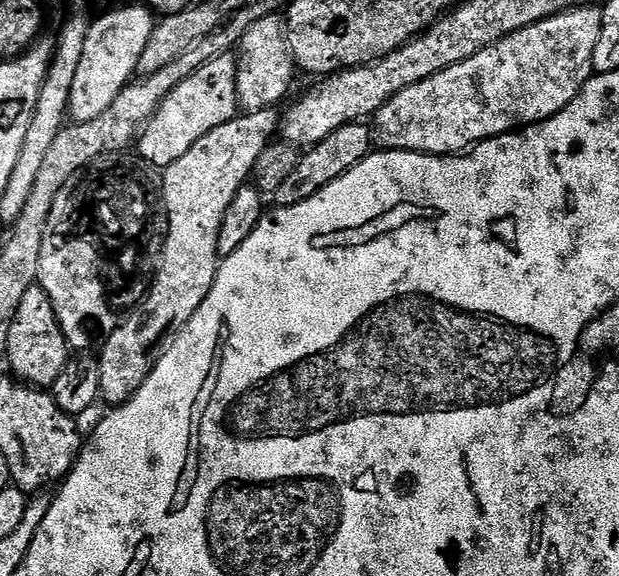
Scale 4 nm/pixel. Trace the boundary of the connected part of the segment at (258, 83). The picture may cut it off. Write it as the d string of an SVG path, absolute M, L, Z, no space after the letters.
M279 15L258 18L258 22L254 22L250 30L246 30L238 45L238 63L240 108L244 112L276 108L279 100L291 90L292 79L298 76L296 62L291 49L288 48L286 24Z

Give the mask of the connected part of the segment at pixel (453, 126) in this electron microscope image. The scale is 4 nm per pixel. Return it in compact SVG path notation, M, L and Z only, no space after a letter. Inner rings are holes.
M595 6L572 8L534 26L526 26L474 54L474 58L395 92L374 117L375 143L384 150L450 156L505 132L514 132L529 124L541 124L561 112L580 93L586 81L592 79L592 59L594 46L598 46L598 34L602 34L602 11Z

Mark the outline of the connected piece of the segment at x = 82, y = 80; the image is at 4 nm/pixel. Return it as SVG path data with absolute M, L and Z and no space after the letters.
M132 4L129 8L116 8L105 16L92 20L92 29L86 38L86 50L82 52L82 62L78 66L78 75L74 78L74 90L70 90L69 117L75 123L90 122L90 118L98 118L102 110L107 110L110 102L118 98L118 94L137 75L142 50L146 50L146 42L150 42L150 34L156 29L156 20L151 8Z

